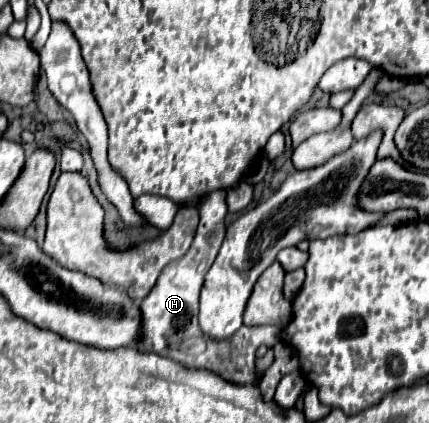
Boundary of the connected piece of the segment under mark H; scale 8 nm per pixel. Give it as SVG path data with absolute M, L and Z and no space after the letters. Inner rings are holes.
M220 190L216 194L208 194L208 198L198 206L200 212L200 226L196 232L196 238L186 252L184 258L178 262L170 262L164 272L160 274L156 286L152 292L142 300L140 312L142 312L142 336L138 338L136 346L144 352L156 352L160 356L172 358L188 368L204 368L212 370L214 374L222 376L224 380L236 382L236 384L258 384L264 392L266 400L274 398L276 386L282 376L290 372L300 370L300 360L294 348L290 348L284 342L276 342L274 346L274 362L272 366L258 376L256 372L256 350L266 344L266 326L244 326L232 340L212 340L208 338L198 324L198 298L204 284L204 276L210 270L222 238L224 238L224 216L228 212L226 206L226 190Z

